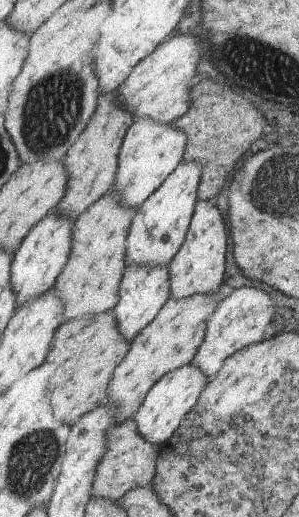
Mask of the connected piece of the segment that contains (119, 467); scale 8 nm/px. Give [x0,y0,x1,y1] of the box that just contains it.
[92,418,161,501]

